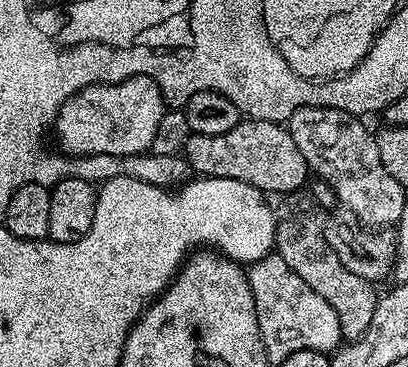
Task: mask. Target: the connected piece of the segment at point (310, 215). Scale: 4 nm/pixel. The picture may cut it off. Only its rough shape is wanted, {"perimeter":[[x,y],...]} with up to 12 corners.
{"perimeter":[[277,204],[276,254],[336,309],[343,340],[372,325],[379,288],[340,265],[324,210]]}

